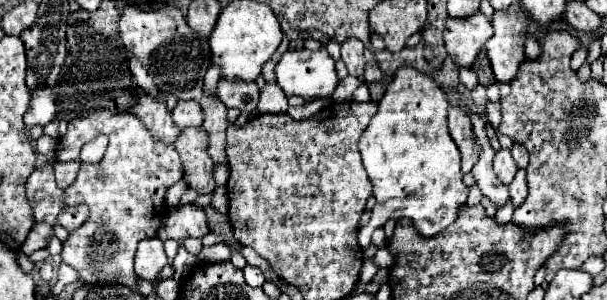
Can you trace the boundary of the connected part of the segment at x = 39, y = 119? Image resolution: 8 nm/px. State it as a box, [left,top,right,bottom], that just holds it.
[25,89,55,127]

